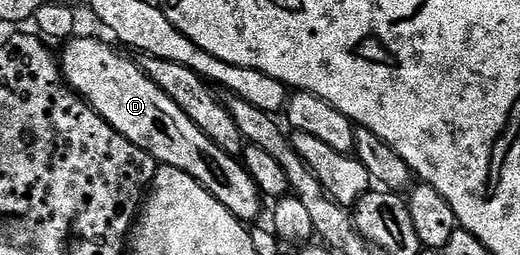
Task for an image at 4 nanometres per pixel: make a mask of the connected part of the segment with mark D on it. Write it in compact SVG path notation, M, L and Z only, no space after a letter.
M73 38L63 44L64 56L59 56L58 64L60 70L64 72L65 83L85 103L89 103L115 131L122 133L126 141L138 145L138 149L151 155L157 164L182 169L182 173L194 177L194 181L202 184L235 219L249 221L248 219L258 218L262 196L260 190L256 188L256 183L250 177L250 173L244 168L243 162L237 156L227 155L221 147L214 145L214 141L210 141L210 137L206 137L206 133L202 133L202 129L194 125L194 121L190 121L190 117L186 117L182 109L178 109L176 102L168 96L167 90L161 84L159 87L150 76L140 72L138 64L131 63L126 56L119 55L110 44L103 43L100 39L80 38Z

